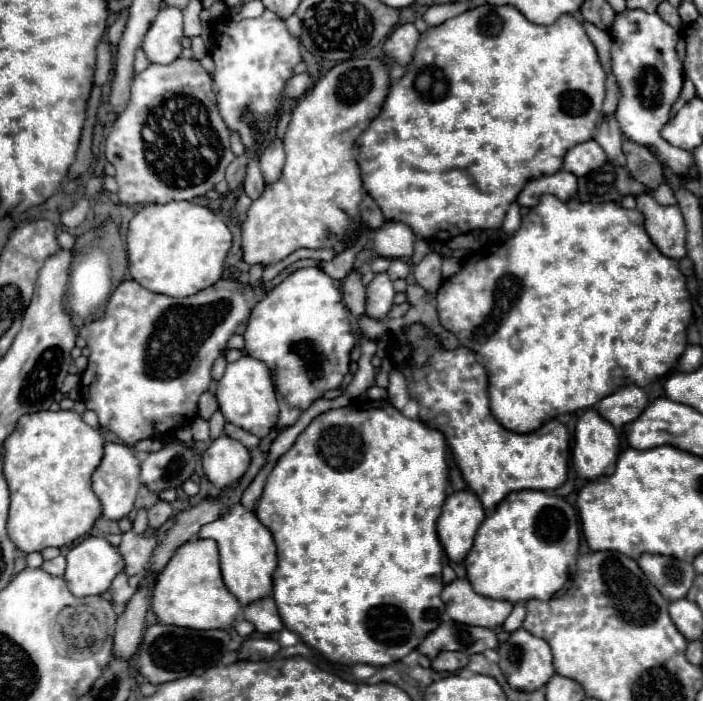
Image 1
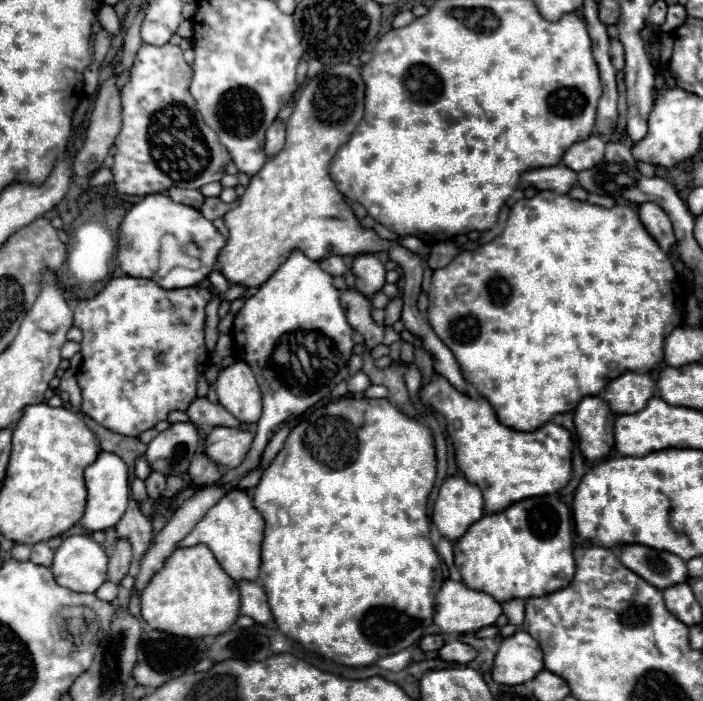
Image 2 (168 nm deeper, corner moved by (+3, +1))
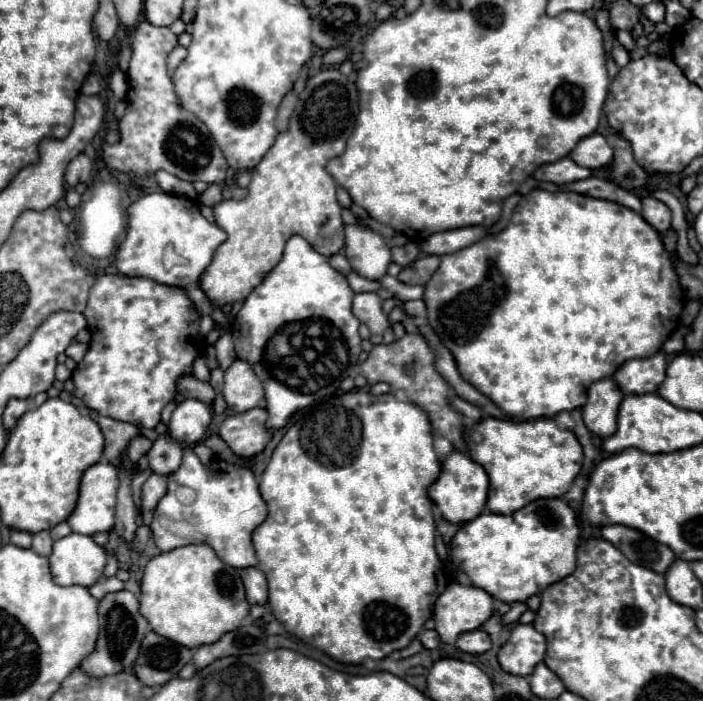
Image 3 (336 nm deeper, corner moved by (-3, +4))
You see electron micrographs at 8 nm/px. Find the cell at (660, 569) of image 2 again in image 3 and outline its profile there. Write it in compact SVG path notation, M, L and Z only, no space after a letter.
M605 525L601 527L601 537L611 541L631 563L643 565L655 573L665 573L671 561L675 561L675 555L667 545L625 525Z

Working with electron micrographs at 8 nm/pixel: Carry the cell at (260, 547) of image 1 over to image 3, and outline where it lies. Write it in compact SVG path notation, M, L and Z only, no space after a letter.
M187 447L183 463L169 475L167 493L159 499L153 513L151 531L153 541L161 551L171 551L189 543L205 543L213 547L217 557L237 569L257 565L251 545L251 533L267 517L267 505L259 495L253 471L247 465L227 463L213 457L211 465L203 465L199 457Z

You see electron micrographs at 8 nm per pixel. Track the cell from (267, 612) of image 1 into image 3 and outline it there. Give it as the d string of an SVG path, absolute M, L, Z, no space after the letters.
M257 567L241 569L239 575L243 577L243 585L247 589L247 601L251 601L251 605L267 603L267 579L265 579L265 575Z

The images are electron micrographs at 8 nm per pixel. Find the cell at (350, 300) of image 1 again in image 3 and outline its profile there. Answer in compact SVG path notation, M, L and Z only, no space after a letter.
M357 293L353 299L353 315L371 331L371 343L383 343L383 333L389 327L387 315L381 311L383 299L377 293Z

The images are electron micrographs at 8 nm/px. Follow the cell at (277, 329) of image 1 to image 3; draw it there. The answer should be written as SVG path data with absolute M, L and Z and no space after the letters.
M293 235L283 251L283 259L271 269L271 273L257 285L245 299L241 311L233 323L233 343L239 359L247 361L265 387L265 407L269 411L267 427L285 427L287 419L303 409L333 395L341 381L357 365L361 353L359 321L351 313L351 301L355 293L349 287L345 275L335 271L329 257L317 253L303 237Z

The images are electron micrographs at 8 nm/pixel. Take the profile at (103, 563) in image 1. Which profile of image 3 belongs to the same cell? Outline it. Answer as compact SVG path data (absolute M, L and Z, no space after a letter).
M71 533L53 543L49 567L57 585L91 587L103 573L107 555L89 535Z

